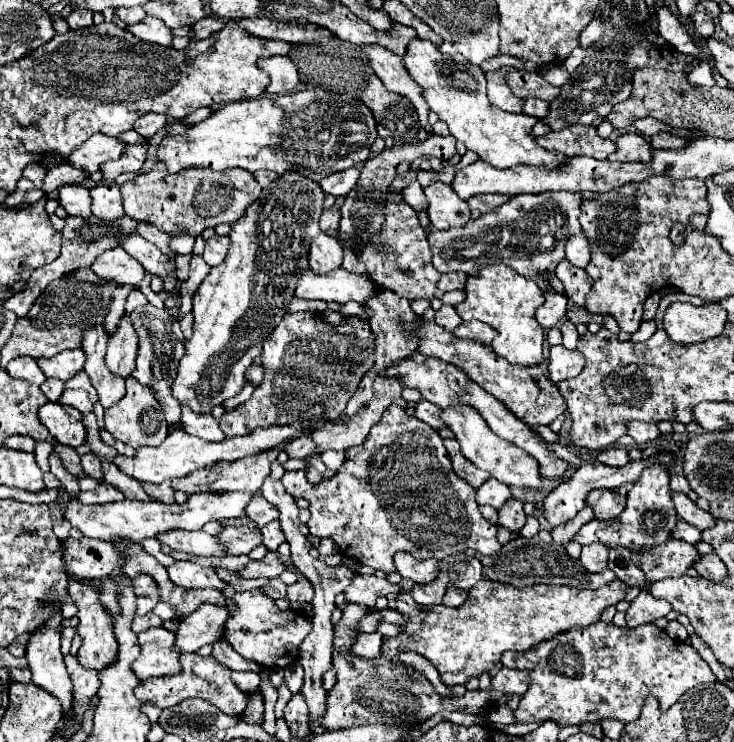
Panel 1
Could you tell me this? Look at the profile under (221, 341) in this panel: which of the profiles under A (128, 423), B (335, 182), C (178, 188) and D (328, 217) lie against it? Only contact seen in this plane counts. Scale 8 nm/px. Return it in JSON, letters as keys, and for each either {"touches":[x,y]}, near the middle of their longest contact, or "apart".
{"A":"apart","B":{"touches":[321,188]},"C":{"touches":[248,207]},"D":{"touches":[318,221]}}

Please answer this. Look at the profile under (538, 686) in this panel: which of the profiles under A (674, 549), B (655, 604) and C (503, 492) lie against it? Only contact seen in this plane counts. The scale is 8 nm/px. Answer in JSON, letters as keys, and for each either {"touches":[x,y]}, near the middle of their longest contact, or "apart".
{"A":"apart","B":{"touches":[639,624]},"C":"apart"}

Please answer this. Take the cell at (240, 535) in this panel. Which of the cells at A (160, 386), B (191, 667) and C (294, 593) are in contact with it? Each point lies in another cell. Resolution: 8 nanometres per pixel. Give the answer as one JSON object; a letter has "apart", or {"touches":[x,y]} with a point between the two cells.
{"A":"apart","B":"apart","C":"apart"}

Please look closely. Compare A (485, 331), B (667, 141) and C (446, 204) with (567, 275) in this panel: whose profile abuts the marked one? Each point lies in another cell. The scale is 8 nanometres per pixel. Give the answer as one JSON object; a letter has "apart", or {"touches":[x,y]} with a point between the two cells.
{"A":"apart","B":"apart","C":"apart"}

